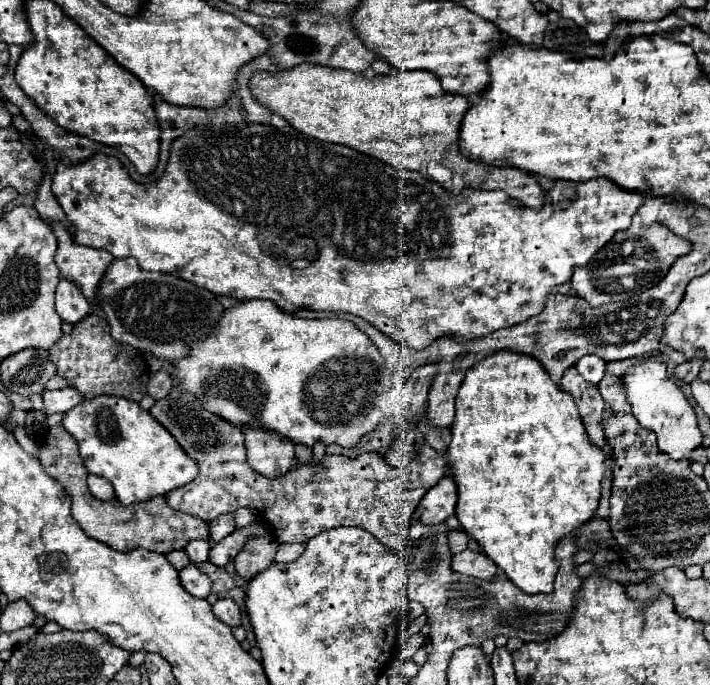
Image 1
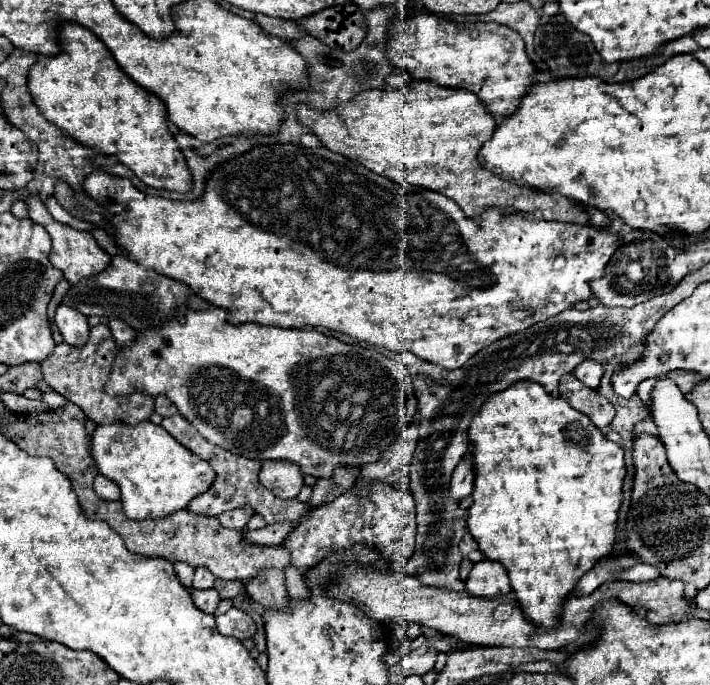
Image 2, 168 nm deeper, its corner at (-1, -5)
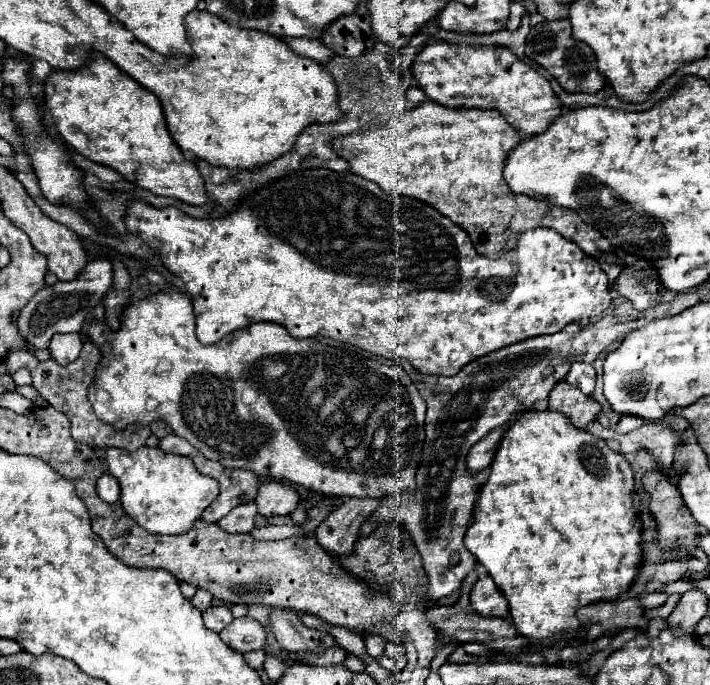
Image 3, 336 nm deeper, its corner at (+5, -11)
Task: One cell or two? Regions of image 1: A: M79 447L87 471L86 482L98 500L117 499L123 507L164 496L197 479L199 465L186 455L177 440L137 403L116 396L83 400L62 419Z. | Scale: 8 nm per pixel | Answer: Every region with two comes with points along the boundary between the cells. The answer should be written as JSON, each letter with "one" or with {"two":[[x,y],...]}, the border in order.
{"A":{"two":[[87,474],[94,473],[105,479],[112,486],[116,498]]}}

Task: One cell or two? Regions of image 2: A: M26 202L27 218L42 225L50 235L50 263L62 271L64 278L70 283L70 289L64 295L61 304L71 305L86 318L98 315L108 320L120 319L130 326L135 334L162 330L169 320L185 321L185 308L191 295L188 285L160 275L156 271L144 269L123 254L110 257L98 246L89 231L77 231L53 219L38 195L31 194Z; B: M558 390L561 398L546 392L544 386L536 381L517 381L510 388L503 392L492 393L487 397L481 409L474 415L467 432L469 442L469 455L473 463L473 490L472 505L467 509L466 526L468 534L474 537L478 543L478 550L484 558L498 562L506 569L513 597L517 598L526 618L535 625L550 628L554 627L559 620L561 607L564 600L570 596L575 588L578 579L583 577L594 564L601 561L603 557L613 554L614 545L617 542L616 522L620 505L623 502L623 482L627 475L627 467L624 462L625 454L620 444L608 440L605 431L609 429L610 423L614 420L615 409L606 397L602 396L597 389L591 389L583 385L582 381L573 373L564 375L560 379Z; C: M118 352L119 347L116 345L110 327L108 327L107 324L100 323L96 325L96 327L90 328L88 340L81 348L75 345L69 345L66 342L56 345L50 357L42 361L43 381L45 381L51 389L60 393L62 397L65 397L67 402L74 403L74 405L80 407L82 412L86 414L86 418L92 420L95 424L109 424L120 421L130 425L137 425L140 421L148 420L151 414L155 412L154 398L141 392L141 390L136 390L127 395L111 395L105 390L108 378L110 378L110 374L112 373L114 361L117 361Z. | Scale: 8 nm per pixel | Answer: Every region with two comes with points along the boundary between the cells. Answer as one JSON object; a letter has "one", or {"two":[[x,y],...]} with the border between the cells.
{"A":{"two":[[111,257],[109,263],[100,272],[82,278],[70,286]]},"B":{"two":[[561,398],[565,398],[604,432]]},"C":"one"}

